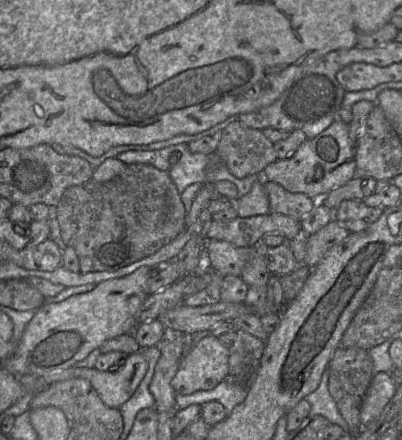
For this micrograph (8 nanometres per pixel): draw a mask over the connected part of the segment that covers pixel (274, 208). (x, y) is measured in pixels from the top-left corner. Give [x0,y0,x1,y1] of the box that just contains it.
[264,180,322,218]

